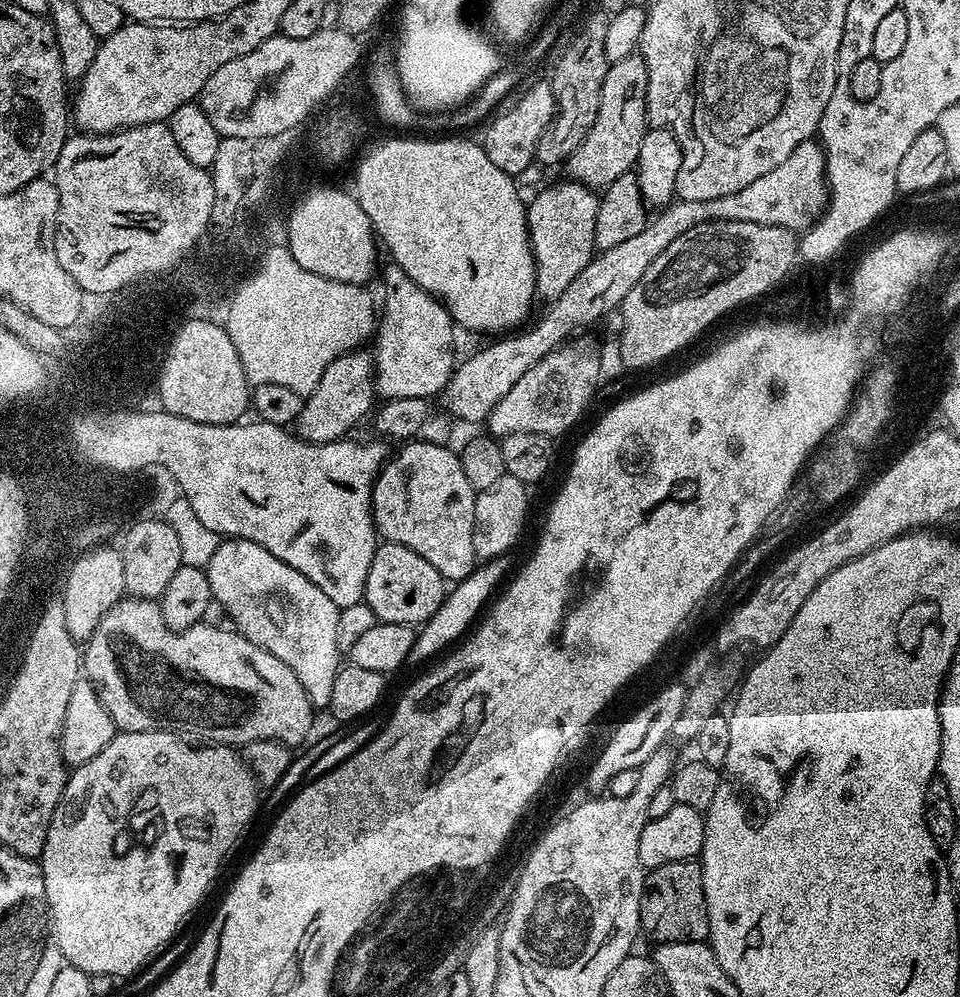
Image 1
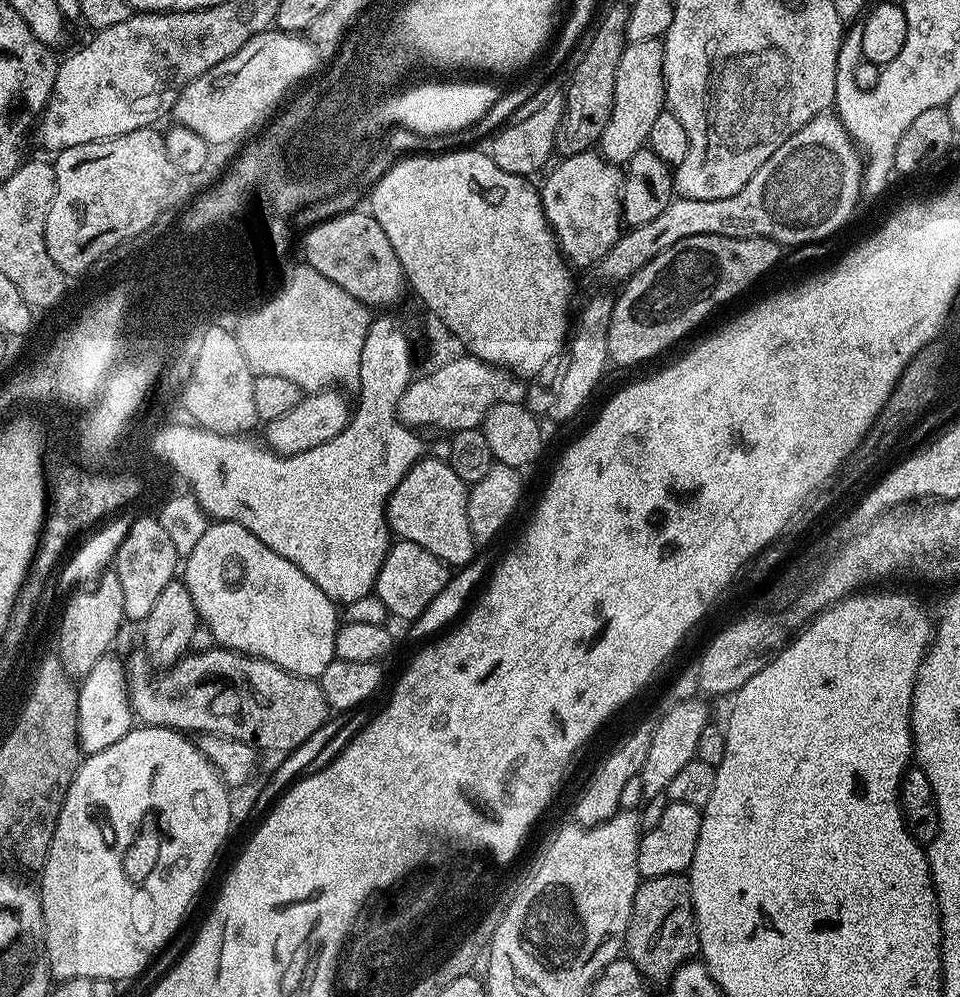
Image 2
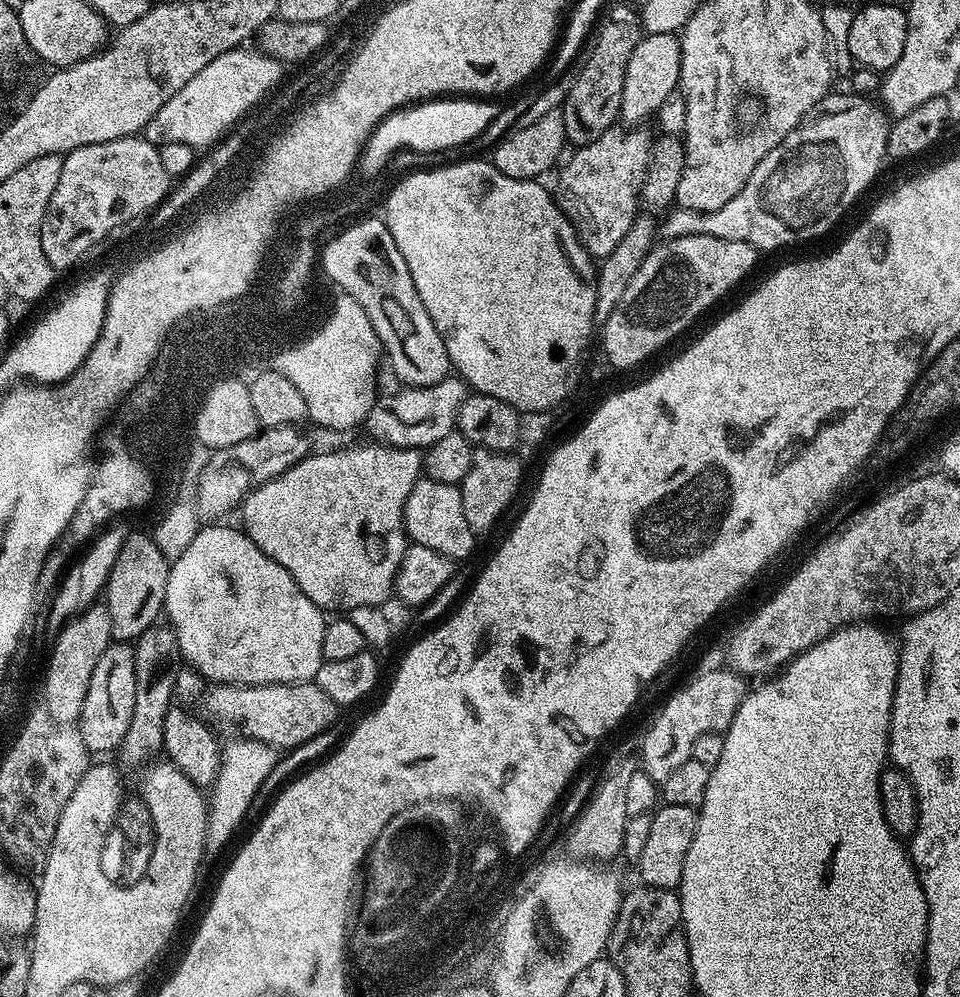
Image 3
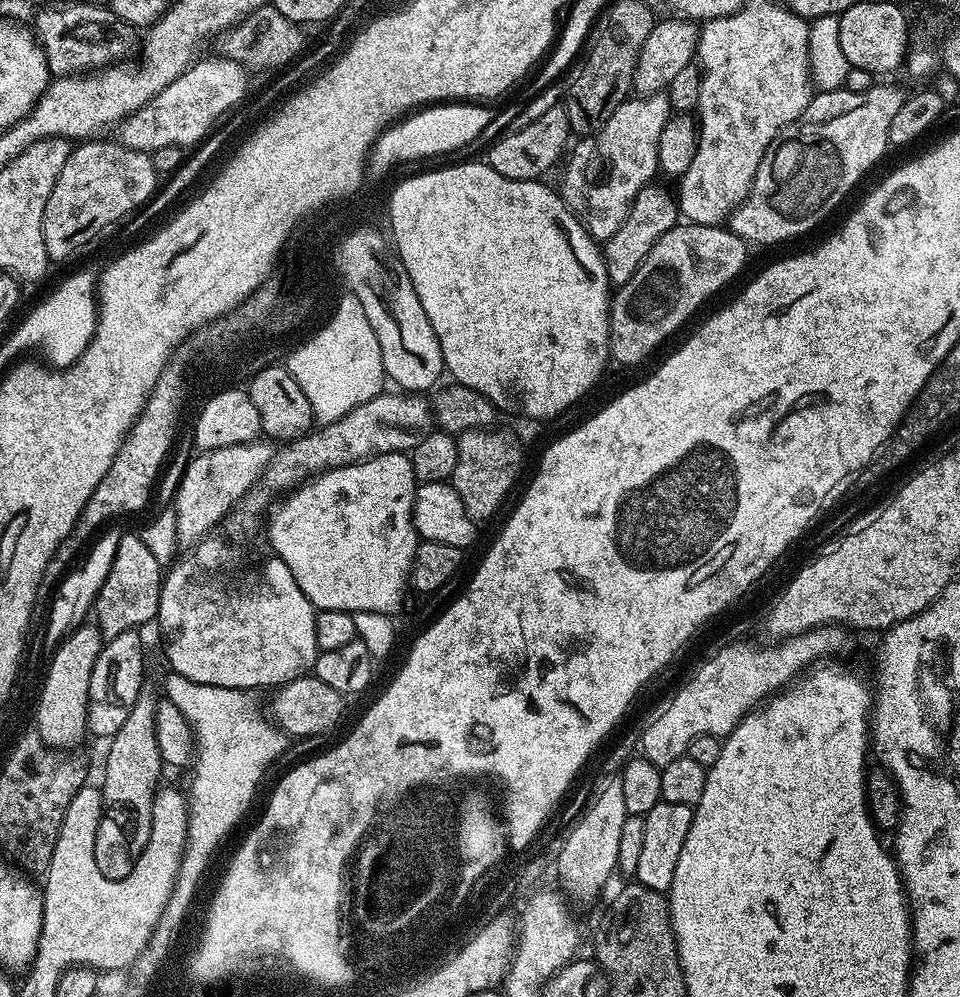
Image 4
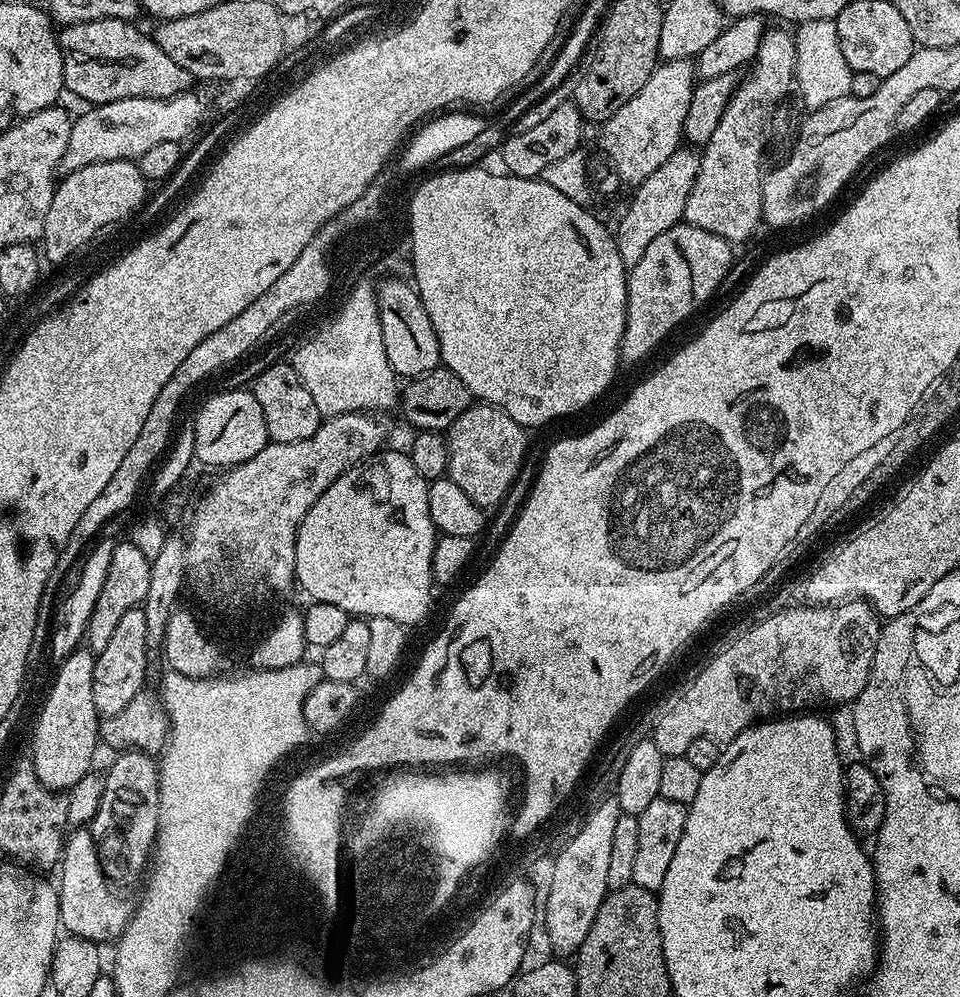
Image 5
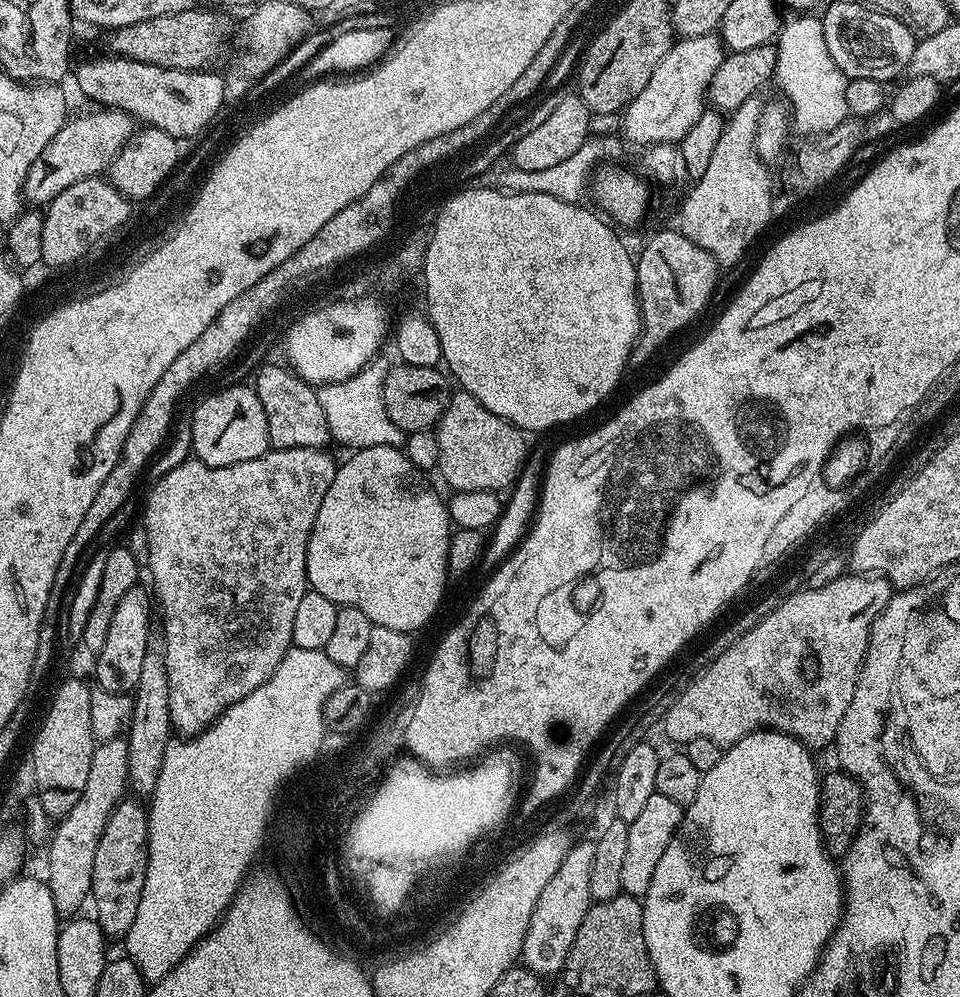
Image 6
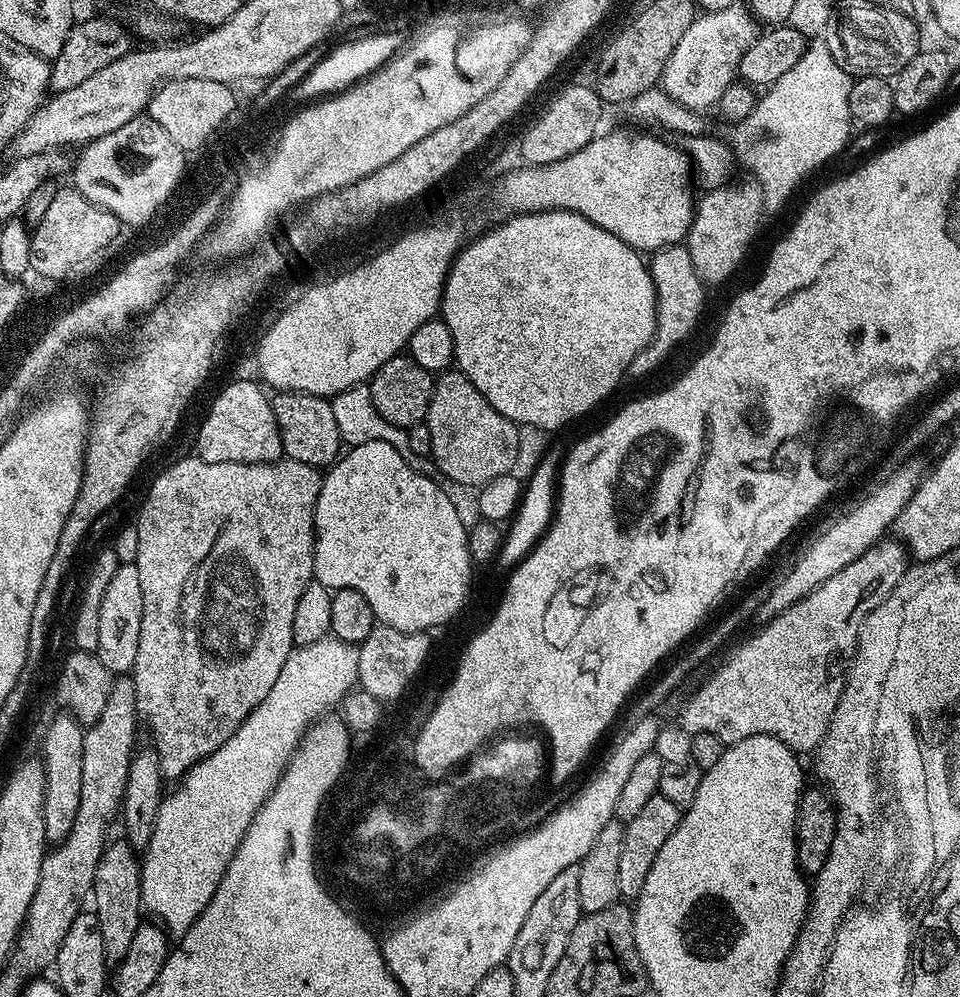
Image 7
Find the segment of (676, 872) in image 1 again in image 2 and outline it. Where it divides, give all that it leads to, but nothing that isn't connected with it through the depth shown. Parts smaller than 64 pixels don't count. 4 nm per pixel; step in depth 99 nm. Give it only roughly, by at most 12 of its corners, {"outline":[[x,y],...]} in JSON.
{"outline":[[687,875],[641,879],[626,956],[645,981],[699,957]]}

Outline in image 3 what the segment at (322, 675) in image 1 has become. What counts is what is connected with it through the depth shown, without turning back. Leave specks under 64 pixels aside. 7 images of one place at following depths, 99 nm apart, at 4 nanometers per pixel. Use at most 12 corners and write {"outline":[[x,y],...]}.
{"outline":[[239,527],[171,561],[164,612],[208,682],[315,681],[325,613]]}

